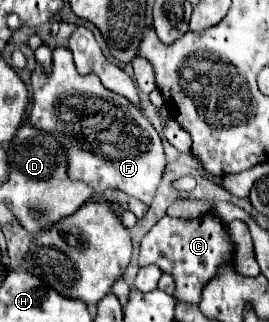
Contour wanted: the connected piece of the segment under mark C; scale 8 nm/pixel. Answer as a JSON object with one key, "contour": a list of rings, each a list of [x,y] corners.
{"contour":[[[207,214],[199,222],[185,222],[179,218],[163,216],[141,240],[139,266],[157,264],[163,272],[175,278],[177,284],[175,298],[195,304],[201,300],[203,286],[215,276],[217,266],[231,254],[233,254],[233,244],[221,220],[211,218]]]}

